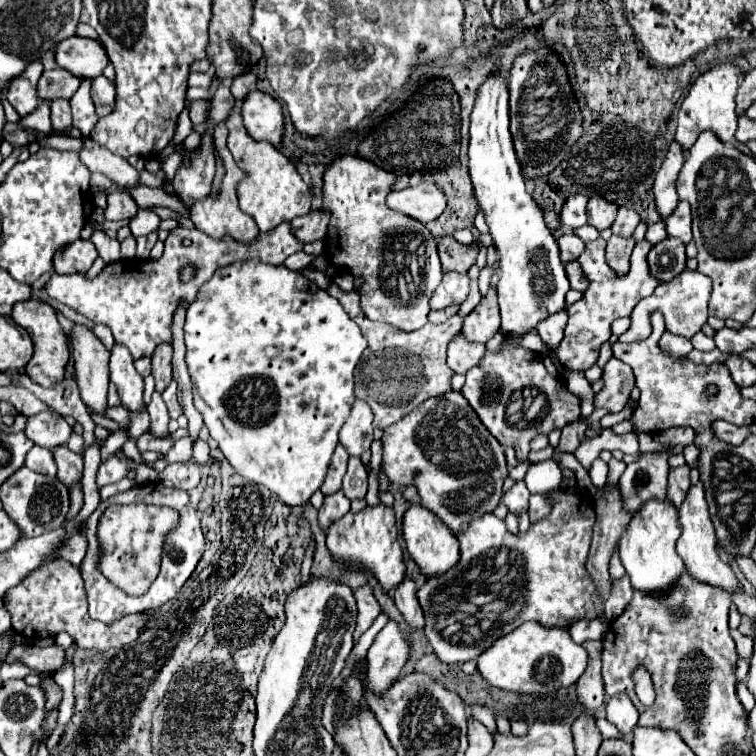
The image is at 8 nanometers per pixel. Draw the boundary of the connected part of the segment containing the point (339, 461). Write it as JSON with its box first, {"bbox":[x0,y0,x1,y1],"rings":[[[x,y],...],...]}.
{"bbox":[321,444,349,496],"rings":[[[339,444],[339,446],[335,448],[335,452],[333,452],[327,478],[325,478],[323,486],[321,486],[321,492],[323,492],[325,496],[341,490],[341,480],[343,480],[345,470],[347,470],[347,460],[349,460],[349,456],[347,456],[345,448]]]}

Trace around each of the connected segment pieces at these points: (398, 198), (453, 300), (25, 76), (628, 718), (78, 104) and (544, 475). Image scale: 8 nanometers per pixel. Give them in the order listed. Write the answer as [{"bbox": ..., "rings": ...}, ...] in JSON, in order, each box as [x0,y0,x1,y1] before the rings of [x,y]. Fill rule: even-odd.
[{"bbox":[387,182,447,224],"rings":[[[421,182],[399,192],[389,192],[387,206],[423,224],[439,218],[447,208],[447,196],[433,182]]]},{"bbox":[431,272,469,310],"rings":[[[445,272],[443,282],[439,288],[433,292],[431,308],[433,310],[445,310],[447,306],[453,304],[463,304],[469,296],[469,276],[459,274],[459,272]]]},{"bbox":[7,60,43,116],"rings":[[[35,60],[33,64],[29,64],[29,68],[25,68],[25,72],[21,72],[21,76],[17,76],[17,80],[9,82],[7,100],[21,116],[31,114],[39,104],[37,102],[37,80],[41,72],[43,72],[43,64]]]},{"bbox":[607,694,639,734],"rings":[[[617,694],[617,696],[609,698],[609,702],[607,702],[607,720],[613,722],[619,728],[619,732],[629,734],[637,726],[639,712],[631,704],[629,696]]]},{"bbox":[71,80,97,136],"rings":[[[83,80],[79,92],[71,98],[71,110],[73,110],[73,126],[79,128],[83,136],[89,136],[89,132],[97,124],[95,106],[89,96],[89,80]]]},{"bbox":[525,458,562,494],"rings":[[[553,458],[533,464],[525,476],[525,484],[531,494],[546,493],[560,488],[562,480],[561,468],[557,466],[557,462]]]}]

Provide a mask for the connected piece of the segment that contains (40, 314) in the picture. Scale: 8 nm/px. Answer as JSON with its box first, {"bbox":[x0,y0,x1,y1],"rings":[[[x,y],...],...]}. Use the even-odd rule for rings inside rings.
{"bbox":[11,300,69,386],"rings":[[[27,300],[27,302],[17,302],[13,306],[11,318],[15,320],[15,324],[19,324],[21,328],[25,328],[35,344],[35,354],[29,360],[25,372],[27,376],[41,384],[41,386],[55,386],[59,380],[63,380],[65,374],[65,364],[69,360],[69,350],[67,350],[67,336],[61,328],[61,324],[57,322],[57,312],[45,304],[45,302],[37,302],[37,300]]]}

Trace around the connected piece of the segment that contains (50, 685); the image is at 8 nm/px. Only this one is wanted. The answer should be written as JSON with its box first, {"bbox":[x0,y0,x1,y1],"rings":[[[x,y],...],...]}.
{"bbox":[41,678,63,710],"rings":[[[41,678],[41,688],[45,688],[45,692],[47,692],[47,710],[51,710],[53,706],[57,706],[61,702],[63,692],[55,682],[49,682],[49,680]]]}

